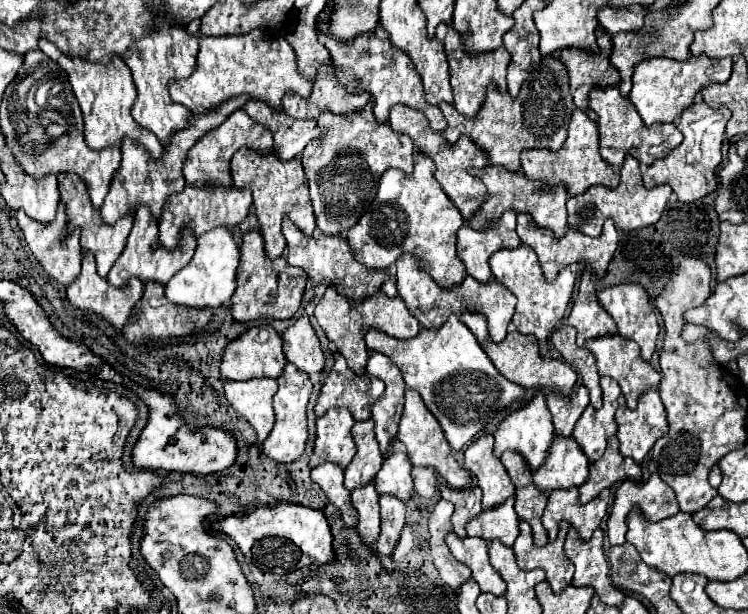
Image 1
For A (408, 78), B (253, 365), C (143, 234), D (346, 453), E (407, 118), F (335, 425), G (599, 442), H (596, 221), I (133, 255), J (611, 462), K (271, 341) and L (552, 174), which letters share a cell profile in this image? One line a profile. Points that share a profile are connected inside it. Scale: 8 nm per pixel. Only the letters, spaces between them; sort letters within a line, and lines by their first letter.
A
B K
C I
D F
E
G
H
J
L

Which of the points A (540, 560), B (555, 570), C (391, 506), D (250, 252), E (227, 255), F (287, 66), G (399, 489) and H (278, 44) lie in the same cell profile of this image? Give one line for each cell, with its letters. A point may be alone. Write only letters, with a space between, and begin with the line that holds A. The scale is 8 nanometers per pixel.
A B
C
D
E
F H
G

